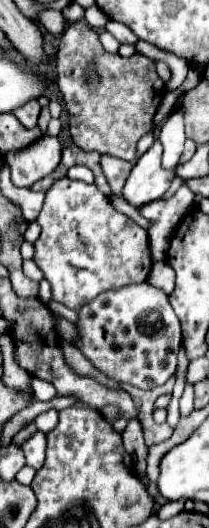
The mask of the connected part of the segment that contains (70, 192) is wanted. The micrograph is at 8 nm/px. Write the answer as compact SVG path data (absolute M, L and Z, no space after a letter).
M67 175L53 181L37 223L41 225L41 235L35 241L33 261L51 283L53 301L69 309L79 311L85 301L95 299L103 291L143 283L151 273L153 257L147 231L131 217L119 213L95 185L69 179Z

